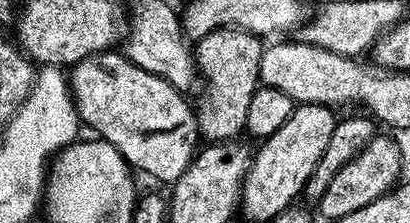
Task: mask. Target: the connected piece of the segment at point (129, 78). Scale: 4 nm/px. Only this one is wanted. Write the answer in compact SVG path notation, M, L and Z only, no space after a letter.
M105 52L103 54L91 54L86 56L80 62L77 62L75 66L71 67L70 70L70 93L72 96L72 101L75 103L75 108L79 114L79 121L89 126L93 130L93 135L99 136L103 141L111 144L117 152L122 155L124 161L128 163L129 167L133 171L139 172L141 170L144 174L149 174L152 178L157 178L160 182L165 182L165 184L171 184L177 182L182 176L182 172L186 172L186 168L190 165L193 160L194 155L197 153L198 145L198 131L196 129L196 112L191 101L187 102L184 99L185 95L181 91L176 90L169 84L166 80L162 80L158 76L154 76L150 72L146 72L142 68L138 68L135 64L130 61L130 59L123 53L117 52L117 54L112 54L113 52Z

